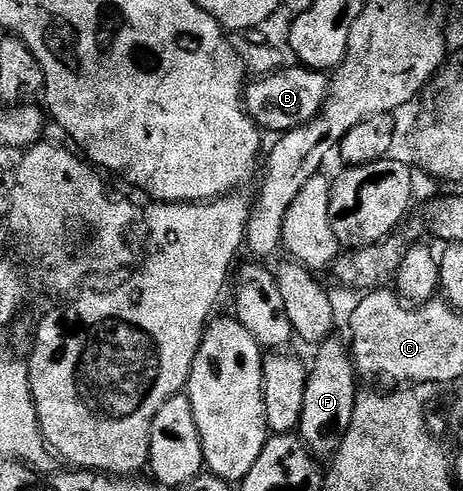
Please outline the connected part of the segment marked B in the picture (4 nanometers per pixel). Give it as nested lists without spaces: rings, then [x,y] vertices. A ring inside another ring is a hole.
[[[280,67],[274,73],[269,73],[255,79],[246,86],[243,94],[243,107],[247,114],[255,120],[260,130],[267,129],[274,135],[282,135],[290,129],[309,123],[323,109],[329,96],[329,77],[326,72],[316,71],[306,67],[287,69]]]

